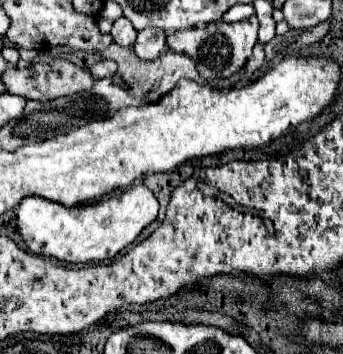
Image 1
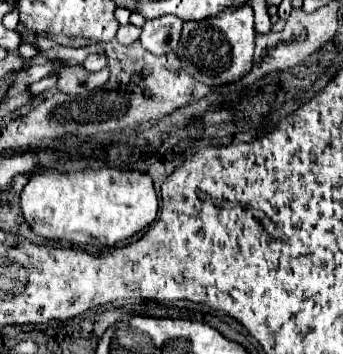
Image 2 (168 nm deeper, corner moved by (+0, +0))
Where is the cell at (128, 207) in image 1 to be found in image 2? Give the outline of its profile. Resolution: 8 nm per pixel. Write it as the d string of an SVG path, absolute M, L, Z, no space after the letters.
M88 168L74 170L66 174L58 172L38 172L22 190L22 212L32 232L44 240L68 242L74 246L92 246L94 250L114 248L118 242L134 236L154 222L158 214L158 198L152 186L152 178L138 170L104 170Z

